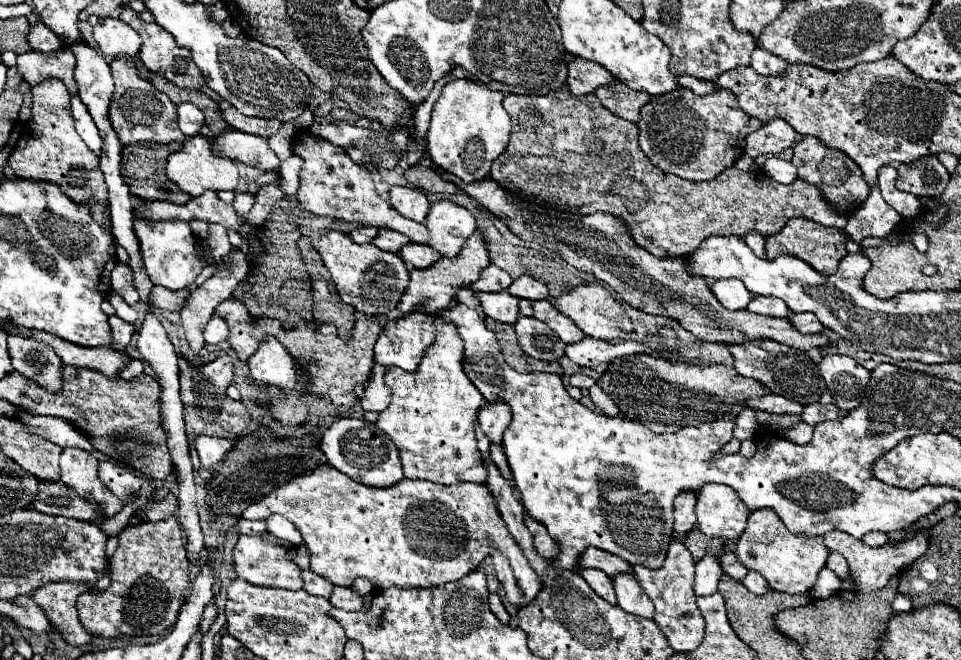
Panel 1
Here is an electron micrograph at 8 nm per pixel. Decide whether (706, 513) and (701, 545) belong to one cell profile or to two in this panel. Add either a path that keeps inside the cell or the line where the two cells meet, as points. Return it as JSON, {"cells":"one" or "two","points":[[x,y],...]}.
{"cells":"two","points":[[698,527],[698,529],[705,536],[707,536],[707,538],[721,538],[721,540],[724,540],[725,542]]}

